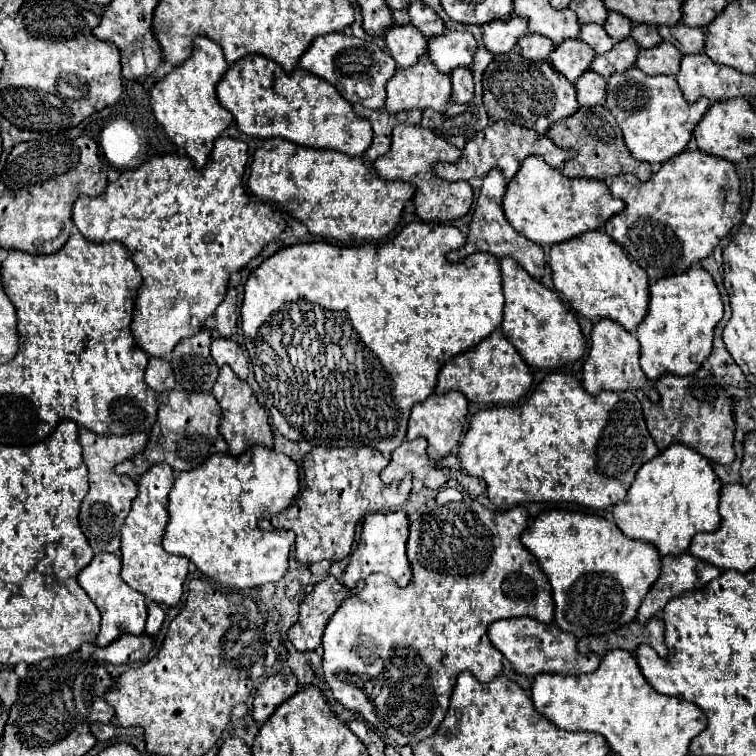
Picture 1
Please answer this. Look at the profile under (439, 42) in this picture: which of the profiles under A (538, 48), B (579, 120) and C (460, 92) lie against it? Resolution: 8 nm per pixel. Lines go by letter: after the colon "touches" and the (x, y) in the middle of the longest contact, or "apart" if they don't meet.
A: apart
B: apart
C: touches (458, 67)

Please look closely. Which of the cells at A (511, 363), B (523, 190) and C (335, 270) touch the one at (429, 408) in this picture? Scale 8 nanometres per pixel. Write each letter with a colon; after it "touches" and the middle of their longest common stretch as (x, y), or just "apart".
A: touches (457, 391)
B: apart
C: touches (411, 410)

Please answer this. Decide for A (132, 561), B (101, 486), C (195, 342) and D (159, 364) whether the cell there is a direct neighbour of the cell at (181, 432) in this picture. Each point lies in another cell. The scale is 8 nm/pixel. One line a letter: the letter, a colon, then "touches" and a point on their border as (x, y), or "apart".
A: touches (158, 463)
B: touches (128, 459)
C: touches (193, 391)
D: touches (166, 389)

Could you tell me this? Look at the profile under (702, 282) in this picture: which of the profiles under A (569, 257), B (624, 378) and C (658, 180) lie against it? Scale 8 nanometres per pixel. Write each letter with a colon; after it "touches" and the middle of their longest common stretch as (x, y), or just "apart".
A: touches (647, 308)
B: touches (638, 358)
C: touches (675, 274)

